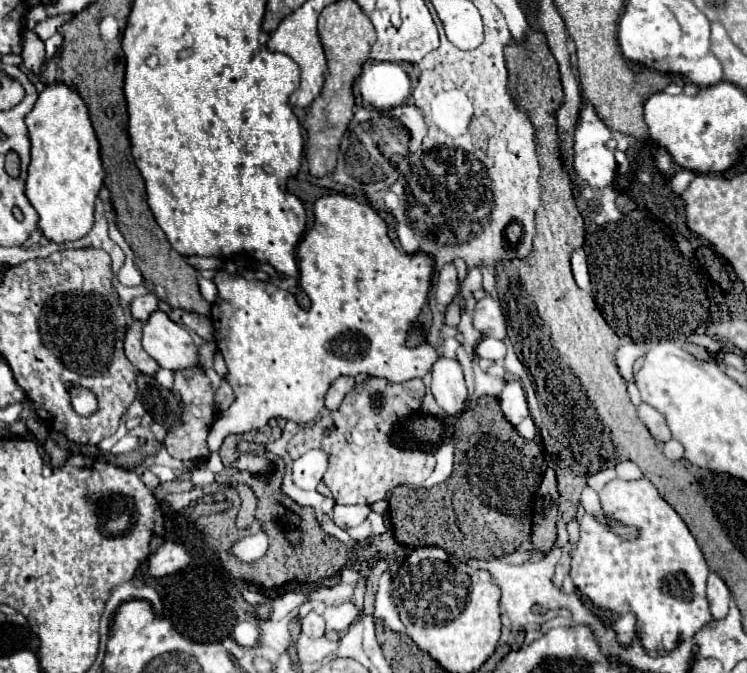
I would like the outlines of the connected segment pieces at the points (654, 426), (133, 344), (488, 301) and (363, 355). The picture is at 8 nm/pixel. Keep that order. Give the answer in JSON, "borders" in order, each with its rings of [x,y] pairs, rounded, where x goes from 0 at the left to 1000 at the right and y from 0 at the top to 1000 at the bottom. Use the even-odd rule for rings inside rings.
{"borders":[[[[857,600],[854,603],[854,618],[857,624],[862,627],[862,633],[867,636],[867,642],[881,654],[881,657],[894,657],[900,648],[897,648],[897,639],[892,633],[892,621],[873,603],[867,600]]],[[[179,475],[171,490],[169,490],[169,499],[166,499],[166,526],[169,532],[177,538],[177,544],[198,559],[206,559],[212,553],[212,538],[195,526],[195,520],[190,517],[190,487],[193,487],[193,478],[187,475]]],[[[651,440],[637,452],[635,461],[635,484],[648,496],[667,505],[677,502],[677,475],[672,467],[672,458],[664,446]]],[[[461,288],[431,291],[420,306],[420,339],[399,366],[399,398],[402,425],[418,449],[418,464],[404,461],[388,434],[361,419],[329,416],[303,401],[289,404],[286,422],[292,425],[292,440],[284,452],[281,473],[316,594],[286,627],[278,648],[281,672],[292,672],[303,648],[343,642],[353,636],[361,621],[375,618],[396,630],[418,627],[434,606],[434,585],[452,559],[493,556],[522,568],[544,568],[570,559],[586,535],[586,523],[572,508],[556,517],[542,511],[549,481],[560,473],[573,443],[581,386],[568,374],[533,374],[519,352],[517,330],[494,303],[482,303]]]]}

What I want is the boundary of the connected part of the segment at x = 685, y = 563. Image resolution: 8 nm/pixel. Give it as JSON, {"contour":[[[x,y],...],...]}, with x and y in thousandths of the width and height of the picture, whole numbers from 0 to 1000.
{"contour":[[[867,710],[857,713],[819,713],[803,728],[806,761],[841,761],[841,779],[851,776],[854,796],[849,802],[835,802],[825,790],[814,788],[793,764],[776,770],[776,805],[766,820],[763,859],[768,871],[790,889],[790,895],[806,906],[825,912],[846,909],[851,915],[851,945],[859,954],[867,975],[881,975],[886,969],[902,966],[910,954],[926,948],[942,927],[953,921],[945,892],[945,859],[948,838],[937,823],[937,814],[924,793],[908,761],[881,734],[878,722]]]}

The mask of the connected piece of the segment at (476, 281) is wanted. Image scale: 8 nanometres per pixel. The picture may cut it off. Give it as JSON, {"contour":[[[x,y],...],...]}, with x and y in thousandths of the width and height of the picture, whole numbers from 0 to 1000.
{"contour":[[[640,395],[629,398],[621,419],[618,419],[618,431],[616,431],[616,461],[621,464],[624,461],[624,446],[629,437],[635,437],[637,431],[645,428],[645,404]]]}

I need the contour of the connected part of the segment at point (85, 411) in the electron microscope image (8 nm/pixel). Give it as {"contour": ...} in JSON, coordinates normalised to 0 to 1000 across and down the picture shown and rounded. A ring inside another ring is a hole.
{"contour":[[[94,574],[94,597],[107,618],[123,618],[131,609],[129,585],[123,585],[123,579],[112,579],[110,574]]]}

